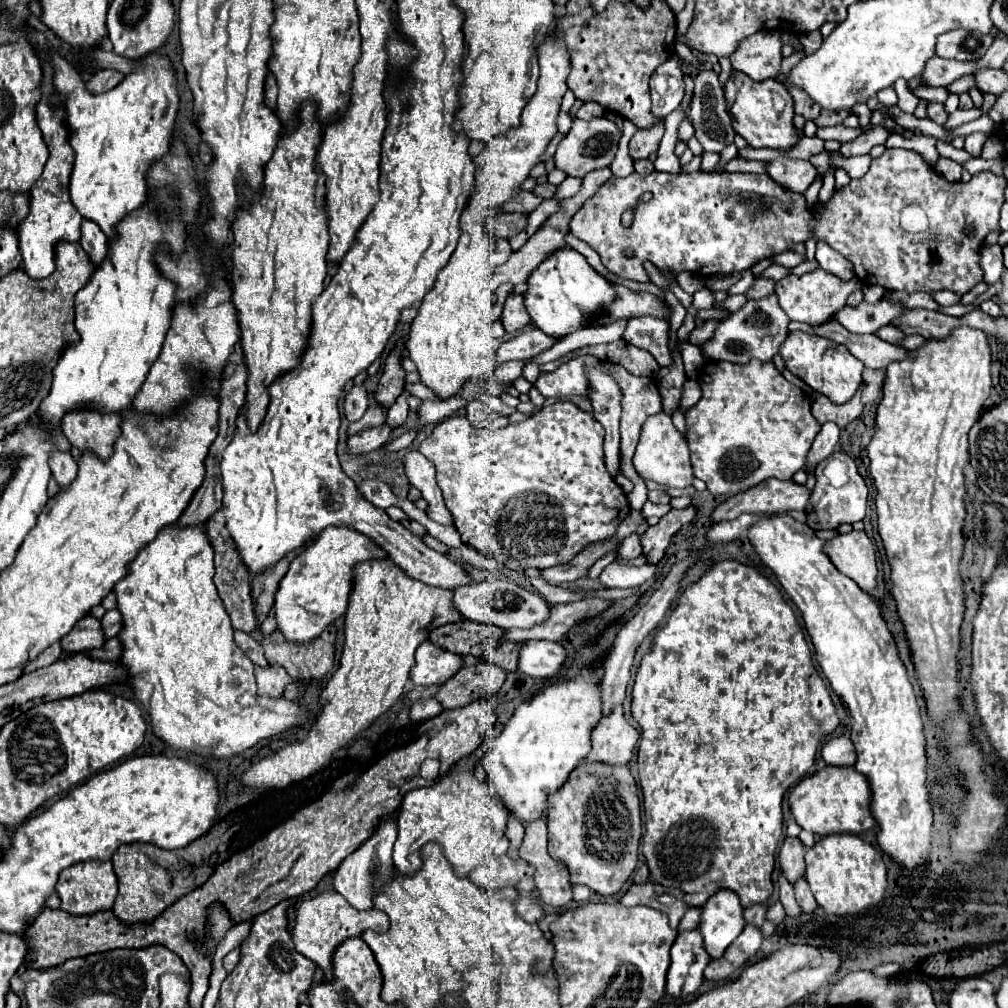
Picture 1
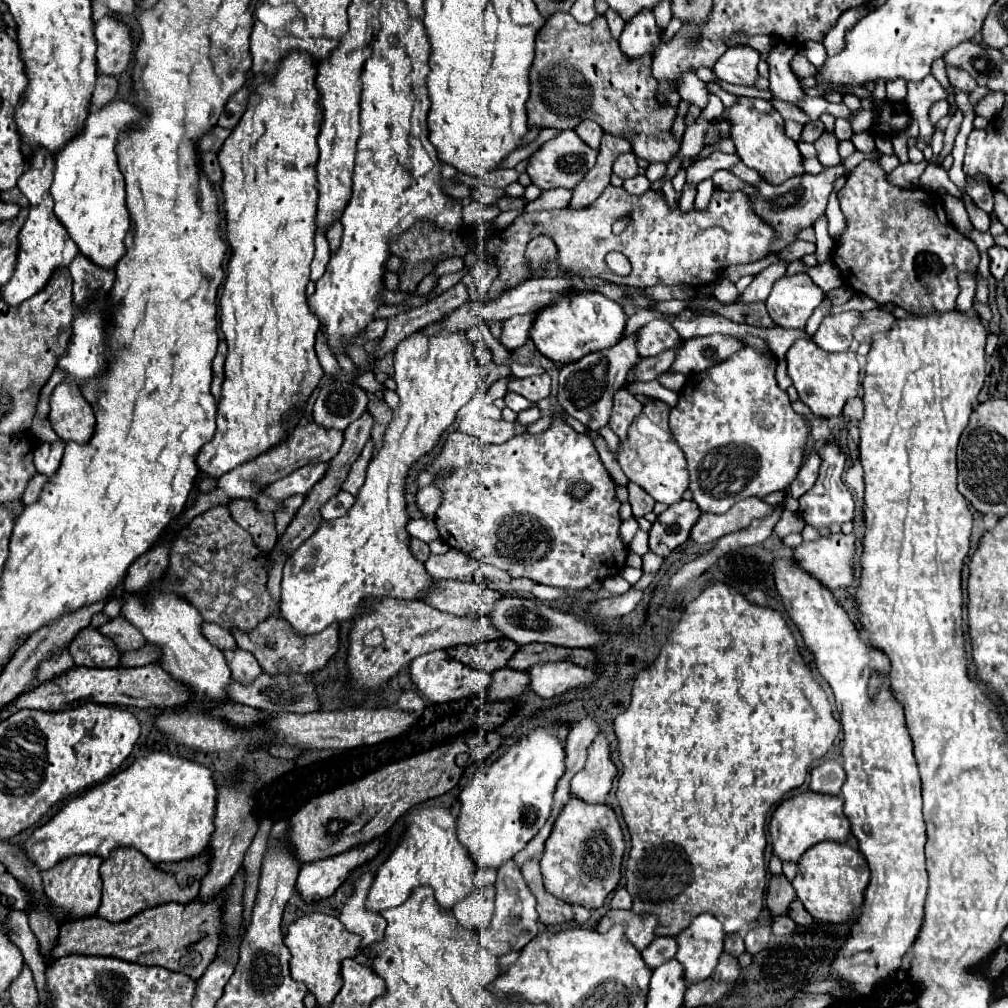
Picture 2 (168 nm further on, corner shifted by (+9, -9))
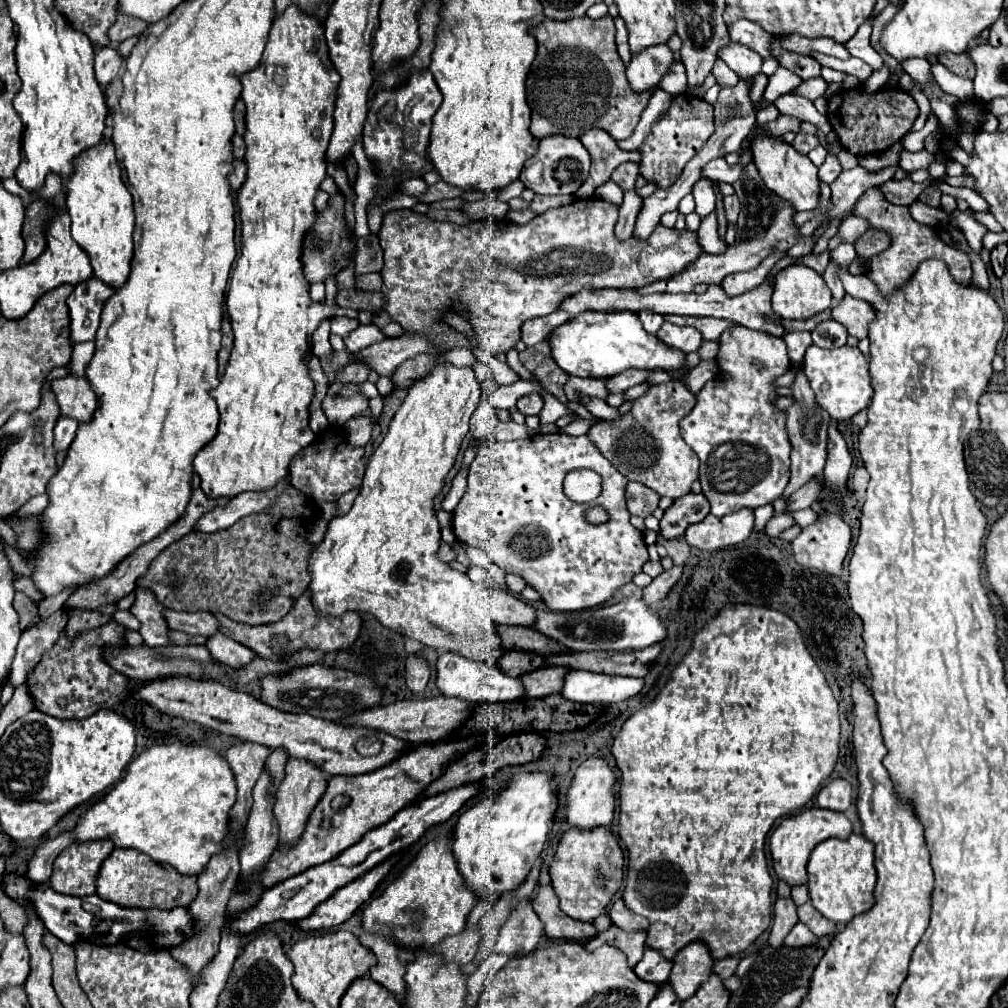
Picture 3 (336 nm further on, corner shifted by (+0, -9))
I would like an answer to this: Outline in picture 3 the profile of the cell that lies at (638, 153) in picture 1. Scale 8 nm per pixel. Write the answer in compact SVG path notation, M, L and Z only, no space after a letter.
M622 163L618 169L612 173L612 181L622 187L622 191L634 189L634 183L638 179L638 163Z

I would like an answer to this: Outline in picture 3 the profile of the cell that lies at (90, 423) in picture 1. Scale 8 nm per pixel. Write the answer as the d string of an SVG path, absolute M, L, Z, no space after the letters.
M70 373L68 377L54 379L52 391L56 393L62 415L74 417L76 421L90 421L96 411L96 395L86 377Z

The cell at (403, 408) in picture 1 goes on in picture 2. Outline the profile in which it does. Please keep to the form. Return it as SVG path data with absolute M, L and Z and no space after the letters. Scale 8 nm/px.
M369 439L367 445L363 447L363 451L361 451L361 457L353 463L353 467L351 467L351 471L349 471L349 477L347 477L345 483L343 483L343 489L345 489L345 491L357 495L357 491L361 489L361 485L365 483L367 465L369 465L369 461L371 461L371 457L373 457L373 449L375 449L375 443L373 443L373 439Z

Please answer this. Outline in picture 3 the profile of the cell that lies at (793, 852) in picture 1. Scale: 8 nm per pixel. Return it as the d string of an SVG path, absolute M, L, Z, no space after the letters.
M776 899L774 903L774 925L768 937L768 945L772 949L782 947L784 937L788 935L788 931L798 923L798 915L796 915L796 905L792 899Z

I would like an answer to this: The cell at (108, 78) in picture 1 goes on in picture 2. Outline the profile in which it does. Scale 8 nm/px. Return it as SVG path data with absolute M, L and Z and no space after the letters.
M99 75L97 77L97 87L91 95L91 105L93 107L103 107L107 103L111 103L117 95L117 79L111 75Z

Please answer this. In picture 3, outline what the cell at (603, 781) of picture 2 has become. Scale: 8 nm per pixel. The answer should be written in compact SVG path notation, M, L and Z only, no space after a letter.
M590 757L584 761L570 783L570 789L566 791L566 823L570 827L578 829L596 829L596 827L608 827L614 817L614 773L606 765L604 759Z

